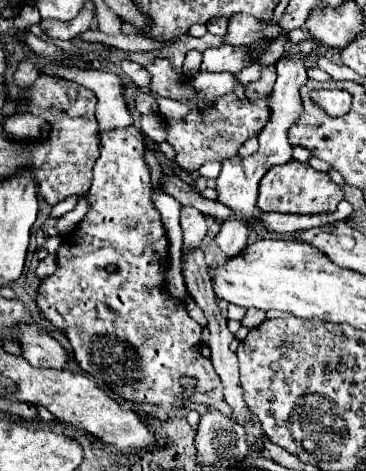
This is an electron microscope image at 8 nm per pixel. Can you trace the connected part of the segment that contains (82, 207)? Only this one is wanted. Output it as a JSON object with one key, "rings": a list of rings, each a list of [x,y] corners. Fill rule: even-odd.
{"rings":[[[82,197],[72,211],[59,218],[57,229],[59,229],[61,233],[65,233],[69,226],[78,224],[83,219],[89,208],[90,206],[86,200],[86,197]]]}

